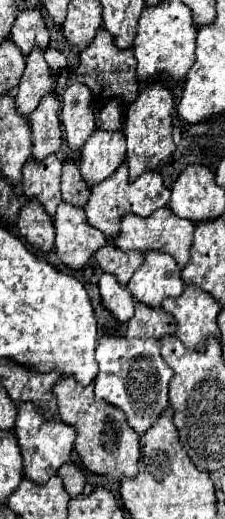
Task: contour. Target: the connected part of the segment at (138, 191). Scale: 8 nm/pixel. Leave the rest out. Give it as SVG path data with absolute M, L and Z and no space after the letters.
M123 164L111 178L107 178L99 186L91 188L91 198L85 206L85 214L87 214L87 222L91 226L101 230L107 240L113 240L121 230L121 218L125 214L131 212L131 214L145 218L151 212L155 212L157 208L163 208L167 204L167 200L169 200L169 190L165 188L159 172L145 172L135 182L129 182L127 164Z

